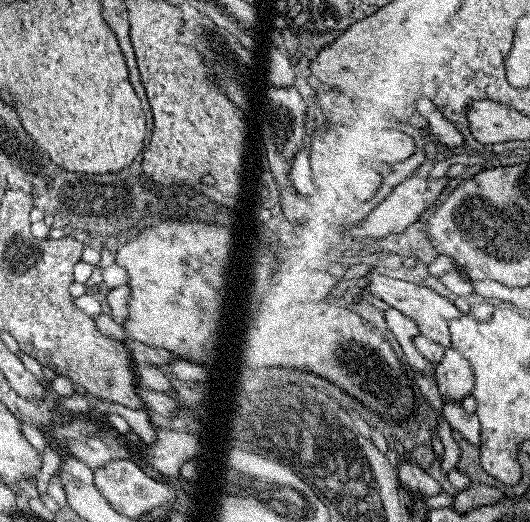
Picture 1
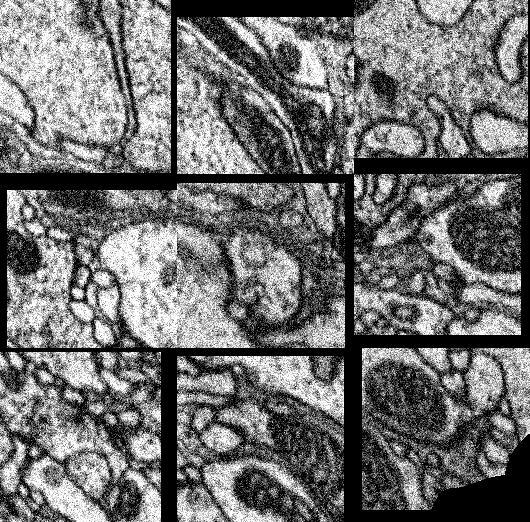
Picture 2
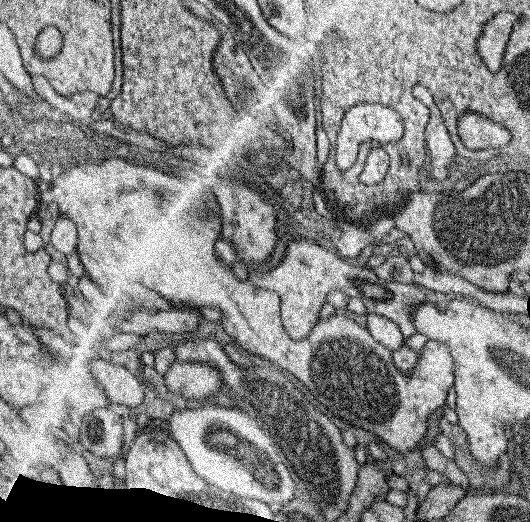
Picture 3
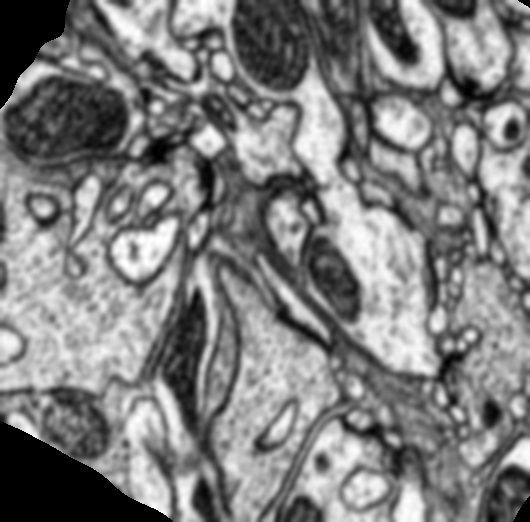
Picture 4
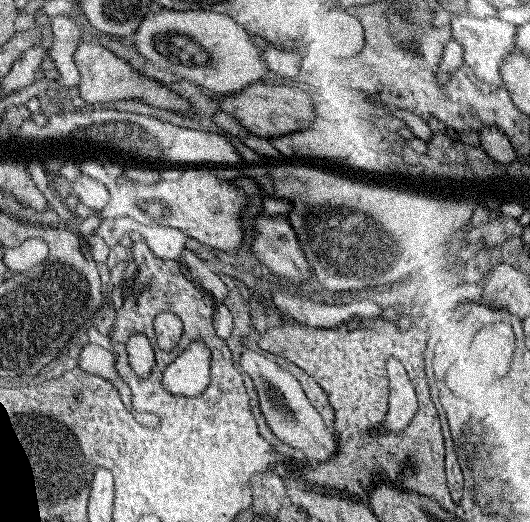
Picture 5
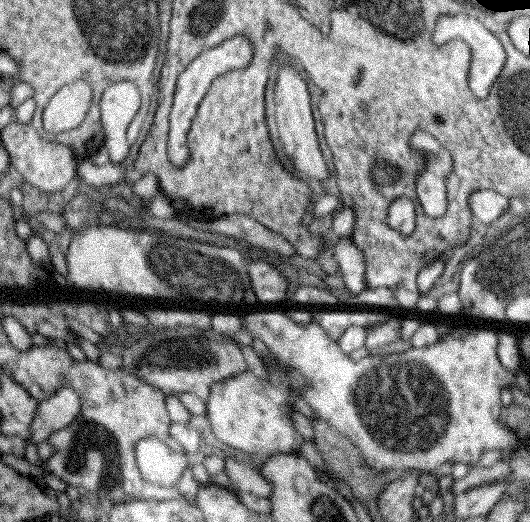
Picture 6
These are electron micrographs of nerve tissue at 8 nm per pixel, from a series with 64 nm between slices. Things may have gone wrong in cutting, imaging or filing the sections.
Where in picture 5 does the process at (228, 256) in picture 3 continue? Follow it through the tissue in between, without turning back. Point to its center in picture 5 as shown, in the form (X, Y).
(274, 206)

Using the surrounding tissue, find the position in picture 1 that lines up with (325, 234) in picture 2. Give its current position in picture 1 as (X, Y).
(296, 231)

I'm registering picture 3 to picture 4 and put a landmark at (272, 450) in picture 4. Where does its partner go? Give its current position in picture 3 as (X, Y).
(152, 37)

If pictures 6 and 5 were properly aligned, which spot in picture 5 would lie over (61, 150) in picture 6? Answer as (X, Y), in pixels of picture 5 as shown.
(486, 305)

